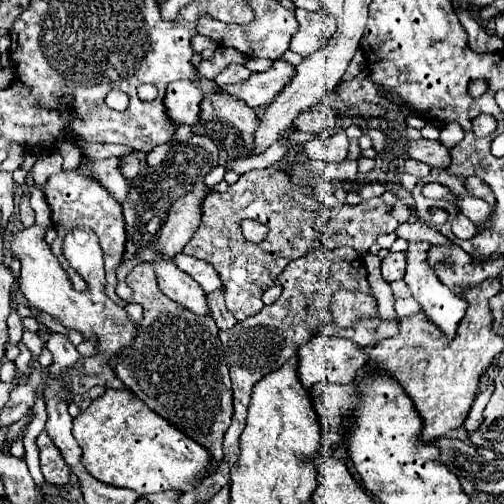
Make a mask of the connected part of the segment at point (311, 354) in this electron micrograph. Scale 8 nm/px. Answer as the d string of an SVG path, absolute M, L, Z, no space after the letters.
M316 331L312 339L298 349L298 377L300 383L308 389L314 383L328 381L328 383L350 383L356 371L368 361L368 355L350 339L332 337L324 331Z

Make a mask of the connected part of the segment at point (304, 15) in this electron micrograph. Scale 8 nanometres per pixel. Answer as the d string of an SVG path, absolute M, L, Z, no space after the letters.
M296 9L296 19L300 23L300 29L292 37L290 49L304 57L318 51L326 43L326 39L332 37L332 31L336 31L336 19L322 9L316 13Z

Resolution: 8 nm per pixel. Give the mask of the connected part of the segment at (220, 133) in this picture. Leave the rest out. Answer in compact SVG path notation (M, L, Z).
M216 91L204 95L200 101L200 127L206 137L212 137L230 157L246 157L248 147L252 147L252 131L256 131L256 111L250 109L242 99L236 99L234 95L228 95L226 91Z

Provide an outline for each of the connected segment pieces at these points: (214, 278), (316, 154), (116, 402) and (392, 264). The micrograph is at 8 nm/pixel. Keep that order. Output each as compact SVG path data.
M176 255L174 259L174 265L180 267L180 271L188 273L206 293L214 293L222 287L220 283L220 277L216 275L214 267L210 263L204 263L204 261L198 261L198 259L192 259L190 255Z
M336 131L328 139L316 137L304 143L302 151L310 159L318 159L318 161L344 161L348 153L348 137L344 131Z
M108 389L74 419L74 439L84 451L82 463L98 481L126 487L140 495L162 491L192 491L218 467L206 447L180 433L164 417L148 409L132 391Z
M388 253L382 259L382 267L380 269L382 269L382 277L388 283L404 279L404 259L406 259L404 253Z

